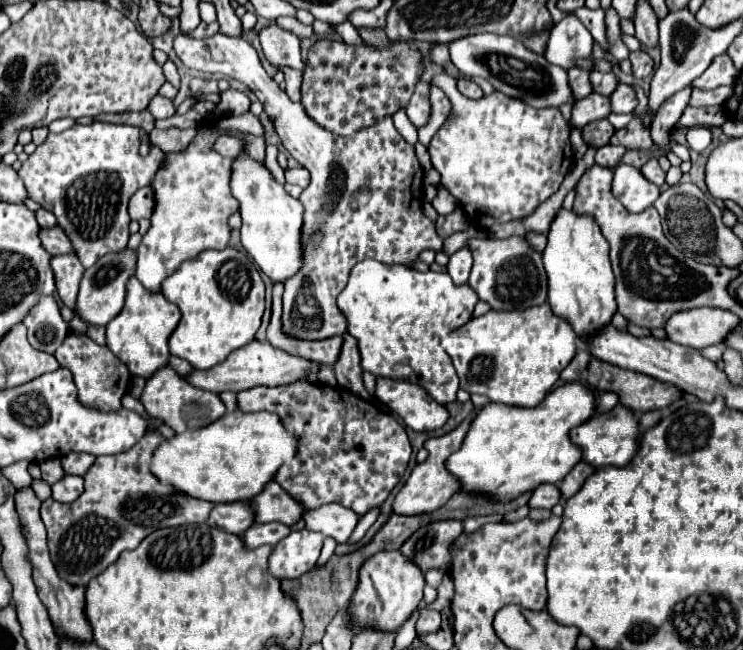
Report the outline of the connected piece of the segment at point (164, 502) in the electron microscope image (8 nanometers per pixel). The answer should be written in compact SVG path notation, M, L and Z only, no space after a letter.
M147 431L145 437L133 445L125 453L115 455L101 455L95 459L93 467L85 475L85 491L79 495L73 503L59 503L53 497L45 499L41 503L41 519L47 527L49 537L49 553L51 559L59 571L59 575L69 581L71 585L87 585L93 577L97 577L101 571L111 565L121 551L135 549L149 533L161 529L161 527L175 527L185 523L205 523L209 519L209 513L215 503L195 499L187 493L181 493L173 485L163 483L151 473L151 461L157 447L165 441L165 437L157 431Z

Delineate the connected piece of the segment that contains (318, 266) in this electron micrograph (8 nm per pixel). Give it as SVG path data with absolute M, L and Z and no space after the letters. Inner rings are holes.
M217 33L217 35L209 37L209 39L193 39L193 37L187 37L187 35L179 35L179 37L175 39L175 51L177 51L177 57L179 57L189 69L205 71L205 73L217 73L217 75L223 75L223 77L229 75L229 77L233 77L233 79L245 83L245 85L257 95L257 99L263 103L265 113L273 119L275 131L277 131L277 135L279 135L283 147L289 151L290 155L293 155L293 157L299 161L299 165L303 165L303 167L311 173L311 183L309 183L309 187L307 187L307 189L301 193L301 197L299 197L299 201L301 201L303 207L305 207L305 213L303 213L303 227L301 227L301 259L303 259L303 265L301 265L301 269L299 269L293 277L289 277L289 279L285 281L285 293L283 293L283 317L281 317L281 325L283 325L283 333L285 333L285 335L289 335L289 337L293 337L293 339L301 339L301 341L319 341L319 339L327 339L327 337L335 337L335 335L343 335L343 333L345 333L347 321L345 321L341 309L337 307L337 295L345 289L349 271L351 271L351 267L353 267L357 261L363 261L363 259L371 257L371 259L377 259L377 261L381 261L381 263L403 263L403 265L411 265L411 261L415 261L417 255L419 255L423 249L443 249L443 239L437 235L435 223L433 223L431 219L427 219L427 217L423 215L423 209L421 209L421 205L423 205L423 193L421 193L421 191L423 191L423 169L421 169L421 165L419 165L419 159L415 157L413 145L409 145L409 143L399 135L399 131L393 127L391 117L383 117L379 123L375 123L375 125L371 125L371 127L365 127L365 129L359 129L359 131L357 131L355 135L351 135L351 137L341 137L341 135L335 135L335 133L327 131L327 129L321 127L317 121L313 121L313 119L307 115L307 111L303 109L301 103L289 101L287 93L285 93L283 89L279 89L279 85L265 73L265 69L263 69L263 65L261 65L261 61L259 61L257 51L255 51L245 39L241 39L241 37L235 37L235 39L233 39L233 37L225 37L225 35L221 35L221 33ZM311 297L313 297L315 303L321 307L321 315L319 315L319 317L313 317Z

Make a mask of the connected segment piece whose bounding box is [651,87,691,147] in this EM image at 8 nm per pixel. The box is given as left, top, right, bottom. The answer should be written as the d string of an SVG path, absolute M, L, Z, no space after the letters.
M691 87L673 93L669 99L663 101L661 109L655 111L653 123L651 123L651 137L655 141L655 145L659 147L667 147L667 139L669 139L669 129L679 121L679 117L683 115L687 103L689 103L689 95L691 95Z

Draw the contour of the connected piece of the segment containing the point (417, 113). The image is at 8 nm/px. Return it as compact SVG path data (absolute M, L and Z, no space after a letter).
M419 79L413 89L413 95L407 105L407 117L415 127L423 125L425 117L429 117L429 85L423 79Z

